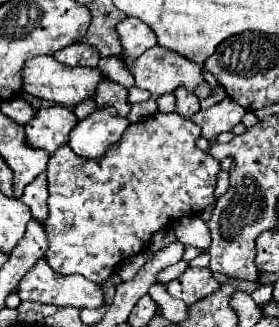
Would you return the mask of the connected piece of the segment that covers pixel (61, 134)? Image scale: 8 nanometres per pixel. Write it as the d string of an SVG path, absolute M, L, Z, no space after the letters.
M66 106L40 108L26 124L26 142L32 148L44 148L54 154L68 142L68 134L76 122L74 112Z

